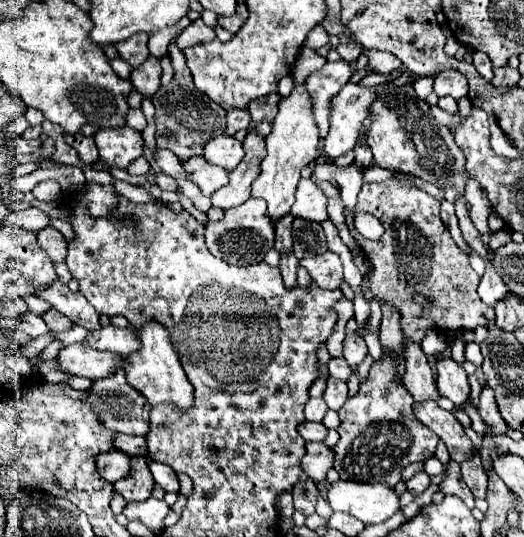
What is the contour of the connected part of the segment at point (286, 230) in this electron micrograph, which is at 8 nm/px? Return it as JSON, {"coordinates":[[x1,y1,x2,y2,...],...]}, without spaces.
{"coordinates":[[288,212,288,214,282,216,280,228,276,228,276,244,274,244,274,248,278,252,288,252,292,248,292,222,294,222,294,216]]}

